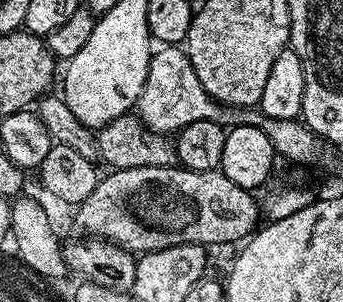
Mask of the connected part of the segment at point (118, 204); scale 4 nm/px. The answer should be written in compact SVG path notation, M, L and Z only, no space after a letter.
M138 166L137 168L117 168L107 173L109 176L97 179L94 186L94 194L90 194L90 198L86 198L75 209L76 224L80 228L85 228L87 235L92 238L101 240L109 240L111 244L116 244L120 248L124 248L127 252L133 254L143 254L153 252L154 250L166 250L170 246L178 246L179 244L202 244L211 246L211 244L232 244L235 240L243 241L245 238L251 237L257 231L258 223L256 219L261 219L261 205L258 200L252 196L253 193L242 186L234 186L234 182L230 182L230 178L226 178L224 173L217 170L215 172L195 172L183 166Z

